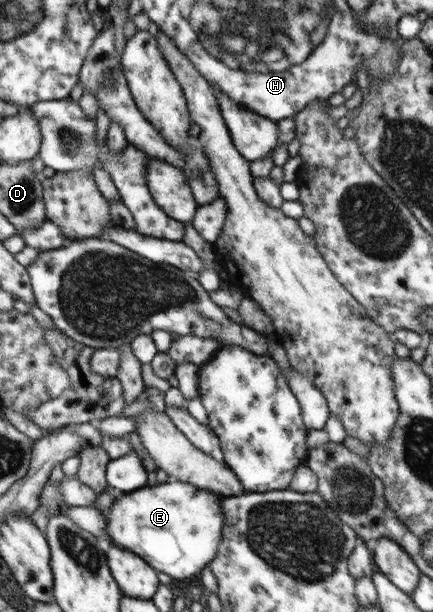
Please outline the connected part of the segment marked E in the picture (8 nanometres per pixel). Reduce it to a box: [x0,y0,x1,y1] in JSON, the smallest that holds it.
[105,481,226,582]

